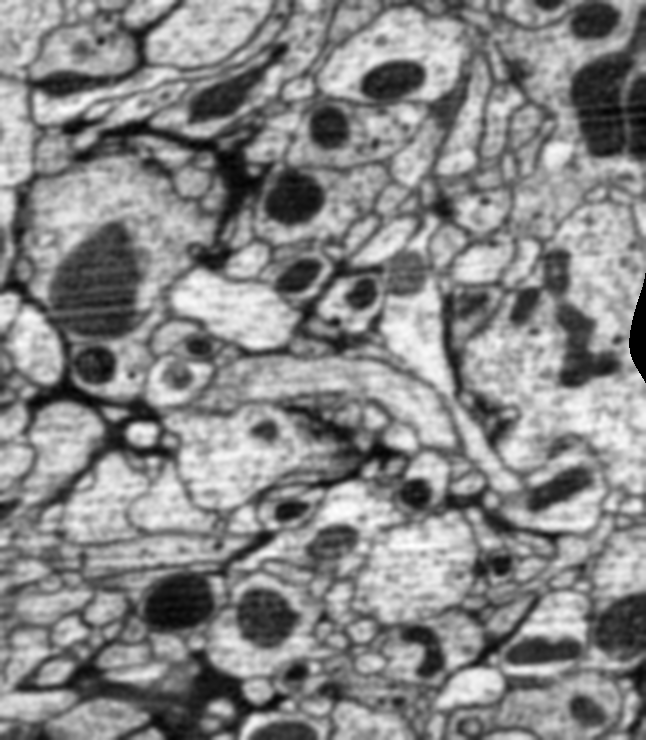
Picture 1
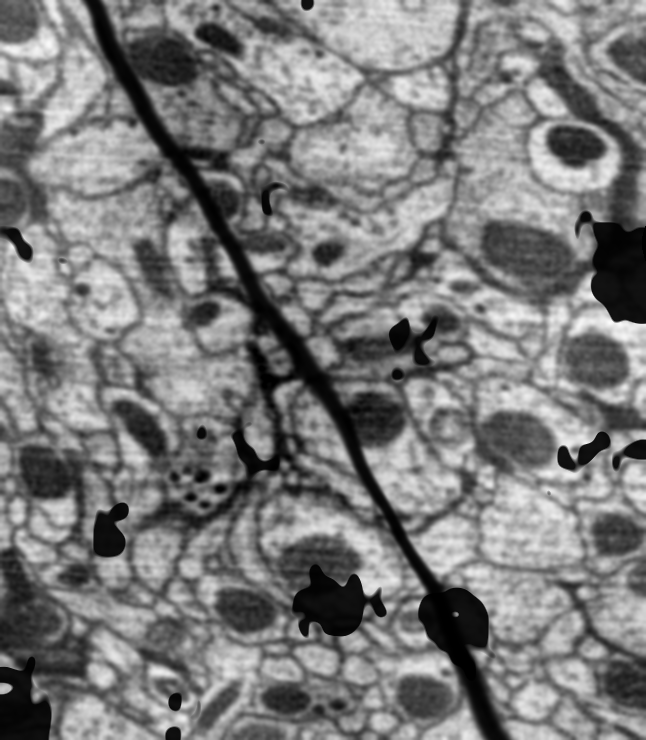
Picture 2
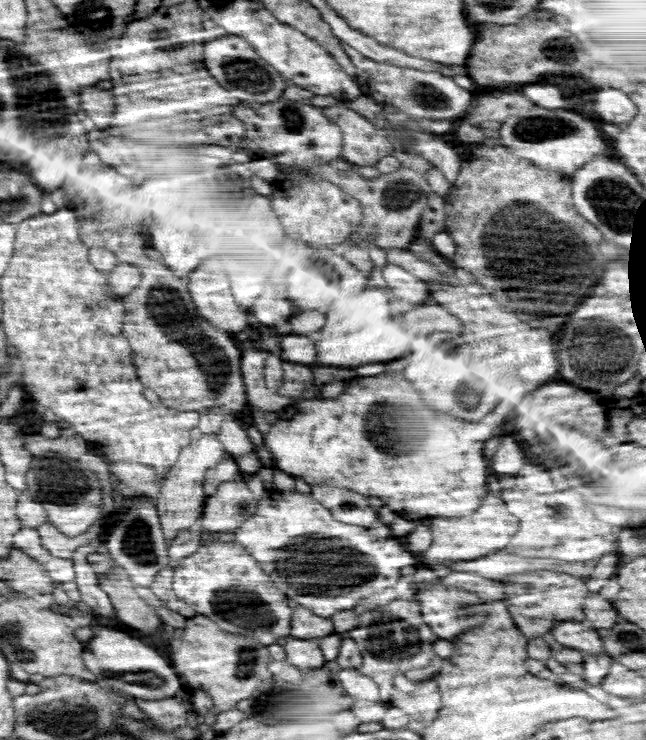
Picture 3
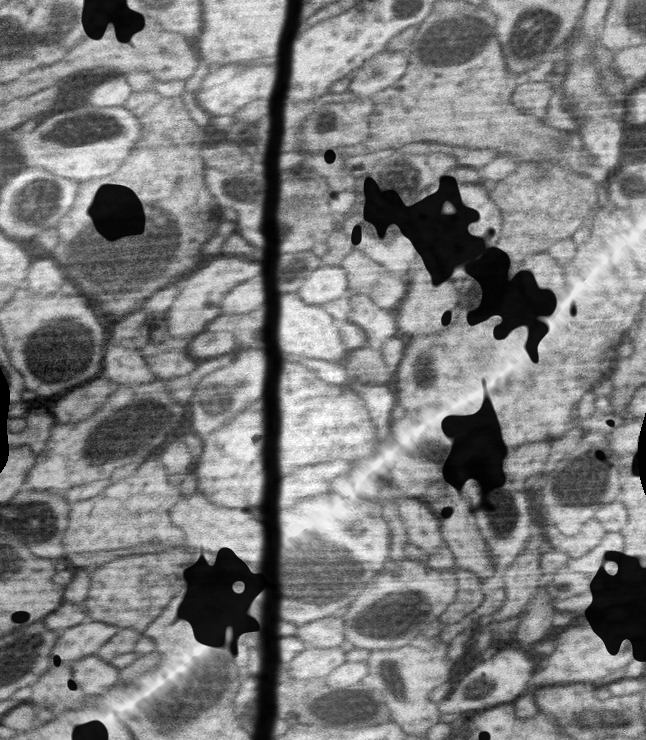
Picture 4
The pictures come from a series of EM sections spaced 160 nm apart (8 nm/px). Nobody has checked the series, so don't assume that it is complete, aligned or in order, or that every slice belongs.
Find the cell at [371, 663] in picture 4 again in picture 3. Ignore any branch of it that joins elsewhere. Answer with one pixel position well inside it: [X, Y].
[230, 668]

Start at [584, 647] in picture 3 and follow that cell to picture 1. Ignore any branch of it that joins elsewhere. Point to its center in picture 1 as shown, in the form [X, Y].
[113, 604]

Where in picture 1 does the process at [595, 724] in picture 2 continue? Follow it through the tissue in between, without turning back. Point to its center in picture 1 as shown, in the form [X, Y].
[29, 645]

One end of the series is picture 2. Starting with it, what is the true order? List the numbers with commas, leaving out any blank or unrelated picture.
2, 4, 3, 1

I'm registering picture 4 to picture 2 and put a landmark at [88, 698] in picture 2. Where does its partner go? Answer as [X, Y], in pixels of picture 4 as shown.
[549, 707]

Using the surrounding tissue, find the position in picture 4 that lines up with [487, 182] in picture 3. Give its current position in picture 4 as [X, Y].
[171, 182]

